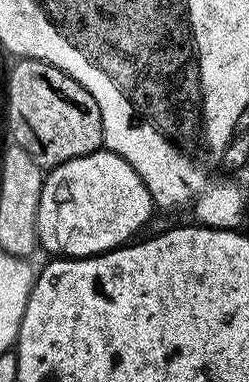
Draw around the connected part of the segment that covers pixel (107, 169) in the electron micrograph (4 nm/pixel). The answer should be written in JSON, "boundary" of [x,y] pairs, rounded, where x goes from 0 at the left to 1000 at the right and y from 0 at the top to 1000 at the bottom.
{"boundary":[[[402,387],[357,408],[201,437],[149,534],[157,644],[189,652],[193,668],[378,675],[390,665],[430,662],[430,581],[398,550],[349,560],[365,550],[361,529],[434,529],[446,537],[442,641],[462,649],[522,636],[554,615],[542,610],[602,576],[614,552],[606,505],[598,492],[582,492],[566,461],[550,461],[542,442],[450,393]]]}

